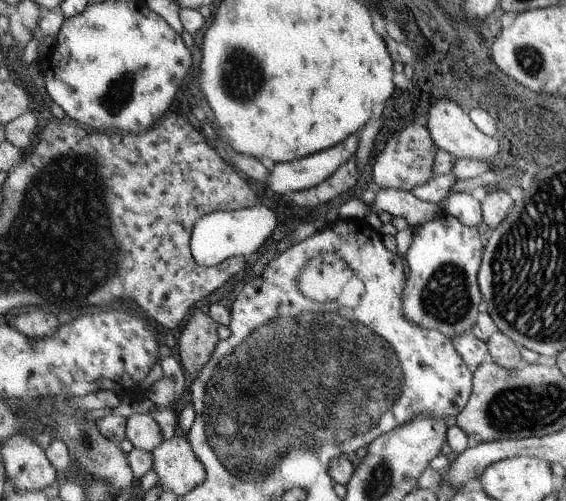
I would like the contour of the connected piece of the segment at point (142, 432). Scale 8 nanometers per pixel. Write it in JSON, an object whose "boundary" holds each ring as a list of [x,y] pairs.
{"boundary":[[[136,413],[129,417],[127,438],[135,447],[155,451],[166,442],[164,429],[150,413]]]}

